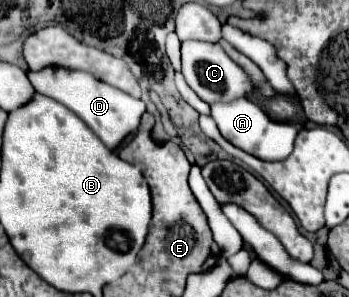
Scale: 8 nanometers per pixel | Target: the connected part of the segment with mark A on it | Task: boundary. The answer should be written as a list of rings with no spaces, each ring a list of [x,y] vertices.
[[[239,98],[239,100],[227,102],[227,104],[213,104],[211,118],[217,122],[221,134],[231,144],[253,154],[259,160],[269,160],[269,162],[285,160],[293,150],[297,128],[293,124],[287,124],[287,122],[273,122],[257,104],[253,104],[247,98]]]

